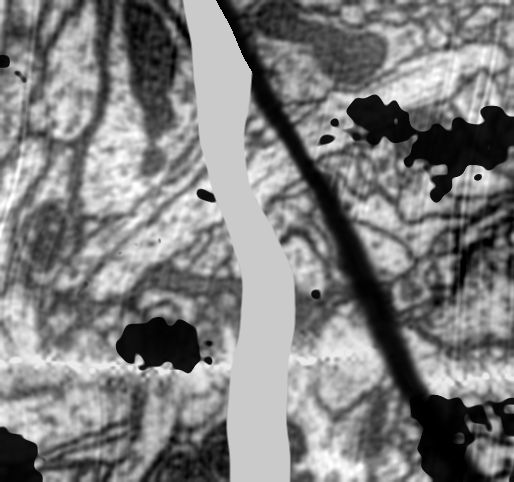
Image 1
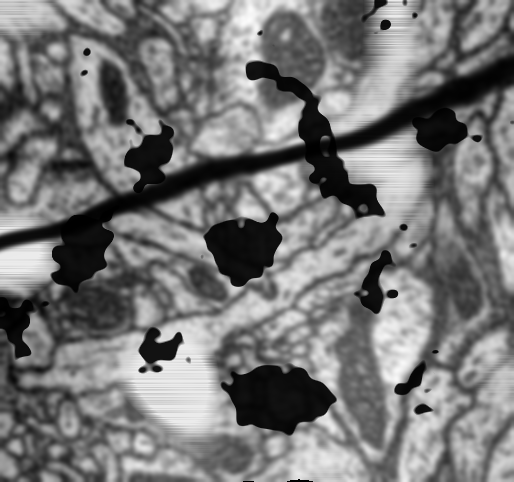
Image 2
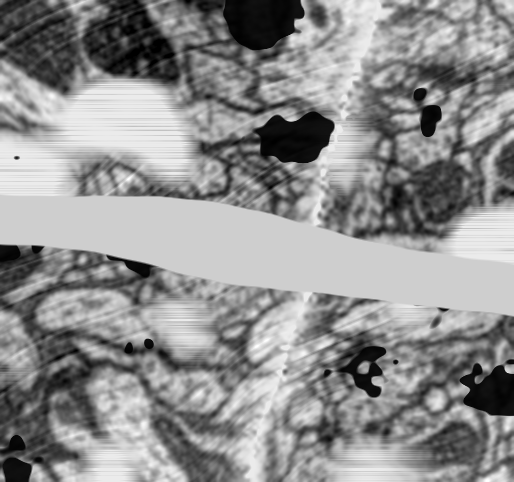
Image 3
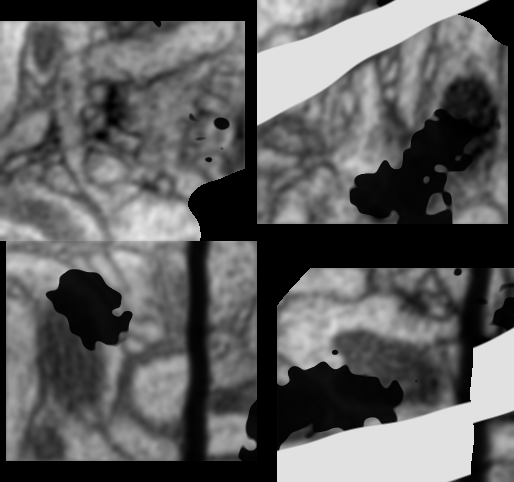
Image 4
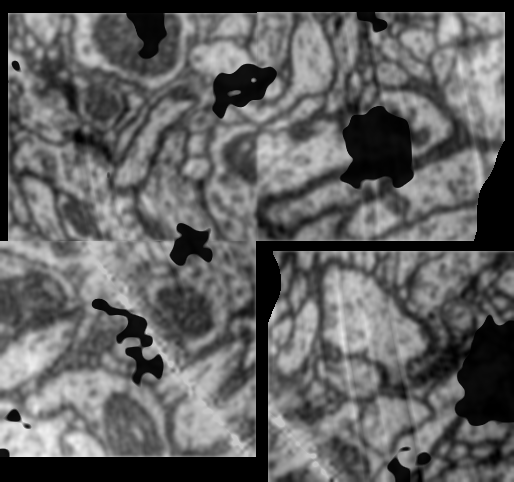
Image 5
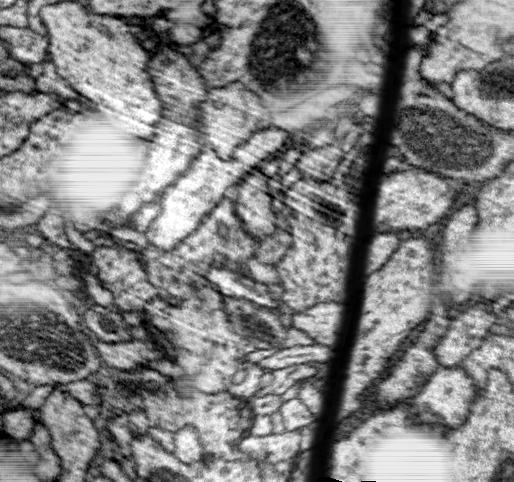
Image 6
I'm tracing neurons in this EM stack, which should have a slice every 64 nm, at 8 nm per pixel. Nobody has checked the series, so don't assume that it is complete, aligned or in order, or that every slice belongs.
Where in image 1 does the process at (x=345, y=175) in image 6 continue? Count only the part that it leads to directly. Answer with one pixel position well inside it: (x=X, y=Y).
(x=289, y=215)

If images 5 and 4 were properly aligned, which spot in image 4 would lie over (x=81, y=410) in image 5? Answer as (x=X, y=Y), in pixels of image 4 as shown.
(x=28, y=285)

